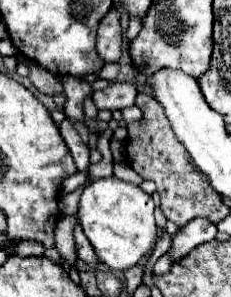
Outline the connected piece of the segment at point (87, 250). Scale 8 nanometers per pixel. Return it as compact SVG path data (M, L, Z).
M77 225L77 227L73 229L73 235L75 235L75 241L77 241L77 255L79 255L79 259L81 259L85 265L89 265L89 267L99 267L101 261L97 259L95 251L93 251L93 247L91 247L91 243L89 243L89 239L85 239L85 233L81 231L81 225Z

